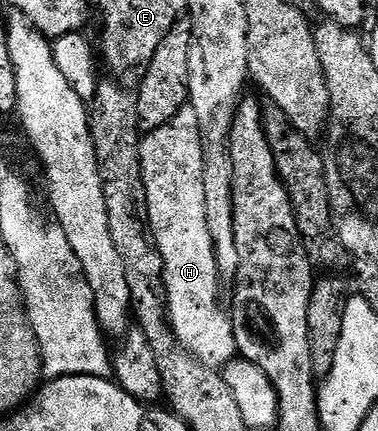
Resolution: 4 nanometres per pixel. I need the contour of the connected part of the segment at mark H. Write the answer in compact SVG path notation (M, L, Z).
M185 105L169 124L144 133L139 163L147 193L149 233L163 261L163 283L171 330L181 345L210 370L219 370L237 357L231 315L219 303L221 279L205 224L205 160L203 133L197 112Z

